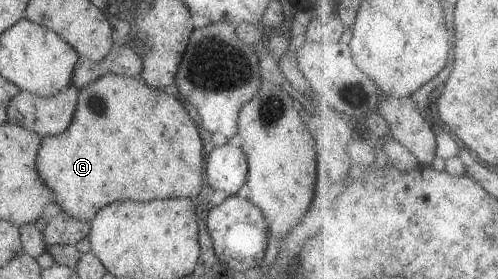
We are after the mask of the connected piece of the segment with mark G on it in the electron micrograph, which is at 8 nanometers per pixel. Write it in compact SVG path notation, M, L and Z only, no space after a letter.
M105 73L97 80L86 84L84 87L78 89L77 106L73 113L73 118L69 126L58 135L47 135L40 137L40 145L36 152L36 171L44 185L47 185L54 194L54 202L59 205L61 211L68 214L71 218L76 218L80 221L90 222L90 220L105 206L106 204L115 201L150 201L153 199L168 199L179 197L194 197L199 194L201 184L203 184L203 143L199 137L199 130L193 124L189 114L185 112L183 104L159 89L147 86L138 76L126 77L123 75L116 75L113 73Z

